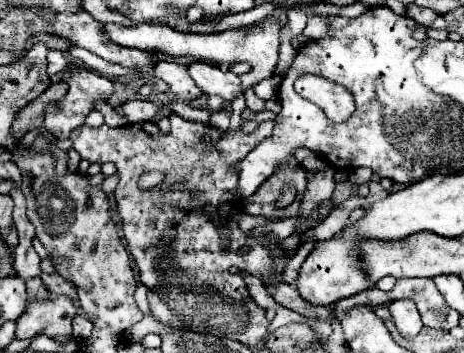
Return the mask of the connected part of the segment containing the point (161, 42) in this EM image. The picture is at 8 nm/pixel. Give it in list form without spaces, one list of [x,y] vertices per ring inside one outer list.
[[[259,21],[247,27],[239,27],[239,29],[229,29],[229,31],[221,31],[221,33],[211,33],[211,35],[199,35],[199,33],[181,33],[175,31],[167,25],[151,25],[151,23],[139,23],[133,27],[123,27],[123,25],[115,25],[115,23],[105,23],[103,25],[103,33],[117,45],[121,47],[133,47],[133,49],[141,49],[141,51],[159,51],[171,57],[193,57],[197,61],[207,61],[211,65],[223,65],[223,63],[247,62],[251,63],[249,73],[240,76],[243,93],[232,101],[232,116],[230,117],[230,125],[227,131],[233,132],[242,125],[240,117],[245,109],[244,92],[254,84],[269,79],[273,76],[273,70],[277,63],[279,54],[279,35],[285,29],[287,23],[281,21]]]

